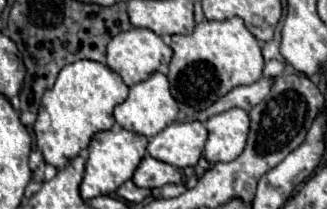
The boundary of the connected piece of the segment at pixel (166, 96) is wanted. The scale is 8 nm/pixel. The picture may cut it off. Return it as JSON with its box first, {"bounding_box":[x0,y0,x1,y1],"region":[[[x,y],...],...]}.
{"bounding_box":[114,72,178,136],"region":[[[160,72],[150,74],[144,82],[138,82],[130,88],[130,96],[116,106],[114,110],[114,118],[116,122],[126,128],[126,130],[134,130],[136,134],[142,136],[156,136],[160,130],[164,130],[164,126],[172,124],[178,116],[178,104],[170,94],[170,86],[168,86],[168,78]]]}

